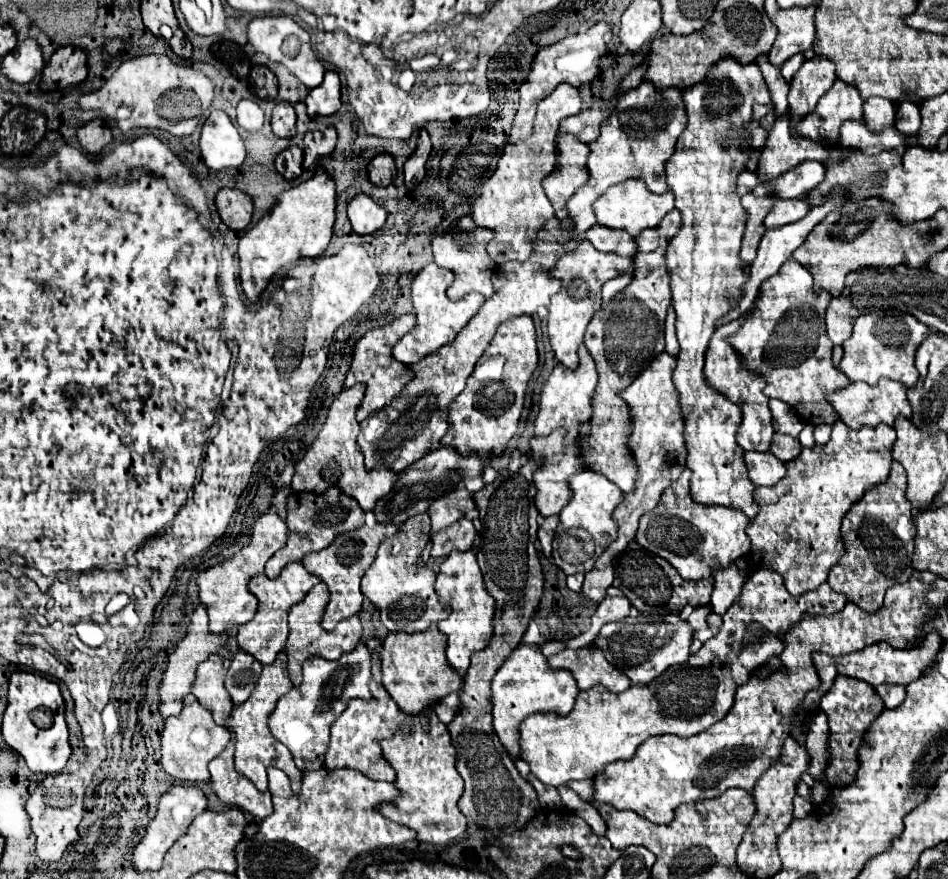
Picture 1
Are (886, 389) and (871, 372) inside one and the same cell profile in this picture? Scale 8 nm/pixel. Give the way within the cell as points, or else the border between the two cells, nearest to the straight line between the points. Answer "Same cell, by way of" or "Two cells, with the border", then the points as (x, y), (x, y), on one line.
Two cells, with the border (851, 382), (861, 382), (863, 384), (876, 386), (879, 383), (880, 379), (888, 378), (903, 383), (908, 389)

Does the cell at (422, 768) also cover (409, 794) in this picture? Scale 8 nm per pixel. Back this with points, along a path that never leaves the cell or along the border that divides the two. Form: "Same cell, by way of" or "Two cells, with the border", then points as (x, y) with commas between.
Same cell, by way of (413, 779)

